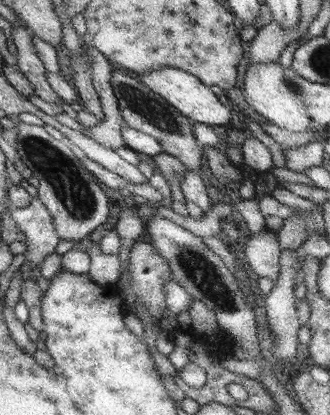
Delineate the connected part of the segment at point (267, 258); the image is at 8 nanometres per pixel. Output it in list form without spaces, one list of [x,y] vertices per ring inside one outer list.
[[[270,229],[252,233],[245,249],[249,271],[254,277],[270,278],[276,283],[281,250],[276,234]]]

